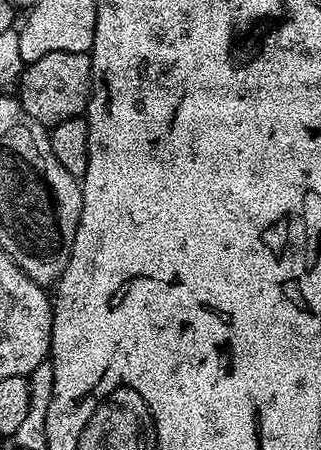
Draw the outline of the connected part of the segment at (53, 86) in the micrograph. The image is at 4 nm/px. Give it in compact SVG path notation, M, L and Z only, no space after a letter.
M56 51L52 55L44 55L29 62L23 68L16 86L16 97L21 101L22 109L32 115L32 119L47 127L53 127L64 123L64 119L85 114L86 105L90 101L91 80L92 70L87 54Z

